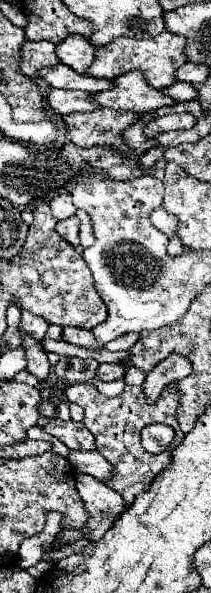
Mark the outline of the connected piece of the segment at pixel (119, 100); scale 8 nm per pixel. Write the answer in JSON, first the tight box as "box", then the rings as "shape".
{"box":[92,71,174,115],"shape":[[[128,71],[116,77],[112,83],[112,89],[92,95],[92,103],[96,107],[110,107],[114,111],[142,115],[174,103],[174,99],[164,95],[160,89],[152,89],[140,71]]]}

